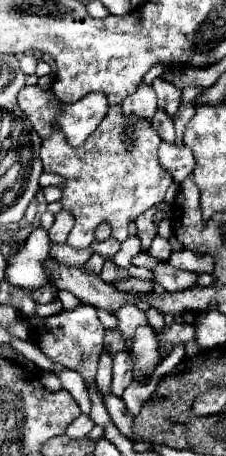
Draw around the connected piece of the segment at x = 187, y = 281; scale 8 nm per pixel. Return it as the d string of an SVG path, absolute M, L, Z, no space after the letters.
M159 263L153 269L155 279L165 287L165 291L183 291L197 283L199 275L193 275L191 271L181 271L177 267L171 267L169 263Z

